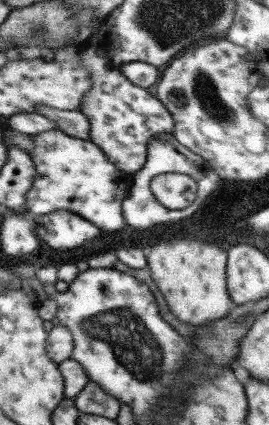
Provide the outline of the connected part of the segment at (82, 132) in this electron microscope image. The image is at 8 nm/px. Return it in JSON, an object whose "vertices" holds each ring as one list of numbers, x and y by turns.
{"vertices":[[38,105,35,112,53,121,66,135,89,140,89,121,82,112,52,109,46,105]]}

